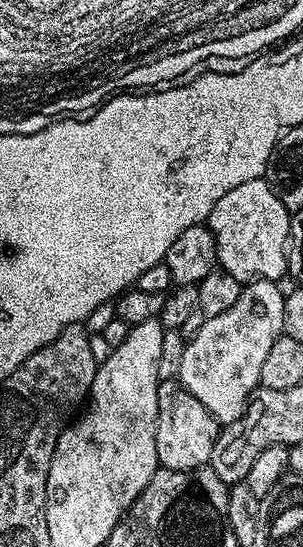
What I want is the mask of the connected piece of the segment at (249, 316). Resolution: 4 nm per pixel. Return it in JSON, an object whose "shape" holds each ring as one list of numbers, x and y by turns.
{"shape":[[258,280,248,283,242,289,239,300,235,300,235,304,227,308,227,312,219,312,219,316,207,320,203,328,199,328,199,332,186,341,179,381,221,424,233,422,246,413,251,402,249,393,258,389,261,381,260,373,266,363,267,352,285,330,286,295,283,290,281,294,279,287,277,282]]}

